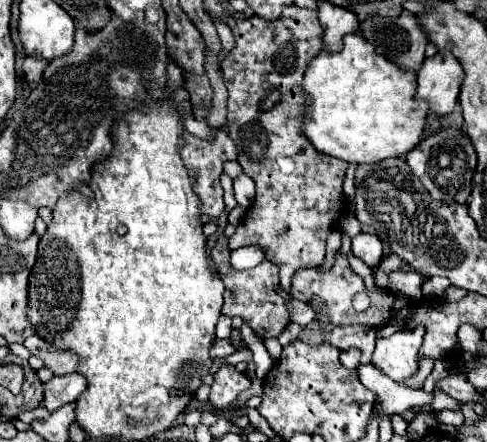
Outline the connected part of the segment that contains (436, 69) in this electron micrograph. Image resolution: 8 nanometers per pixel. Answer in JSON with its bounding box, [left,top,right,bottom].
[415,53,461,117]

